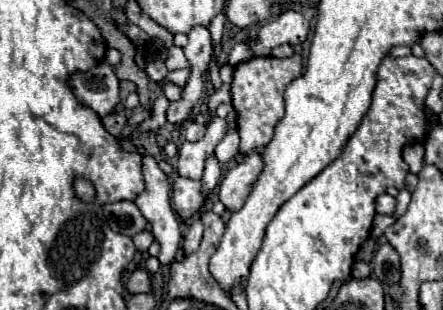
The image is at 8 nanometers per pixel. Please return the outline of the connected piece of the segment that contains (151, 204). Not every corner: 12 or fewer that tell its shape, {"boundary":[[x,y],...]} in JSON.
{"boundary":[[142,154],[146,188],[134,204],[160,242],[158,260],[170,264],[180,228],[170,184],[150,154]]}

